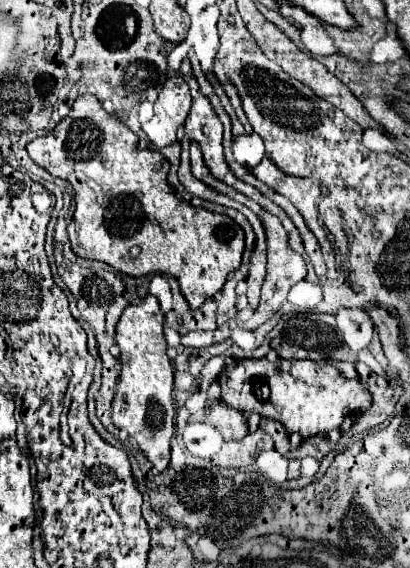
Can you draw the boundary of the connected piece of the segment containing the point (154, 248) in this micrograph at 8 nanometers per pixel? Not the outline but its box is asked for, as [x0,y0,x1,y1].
[26,95,244,309]

